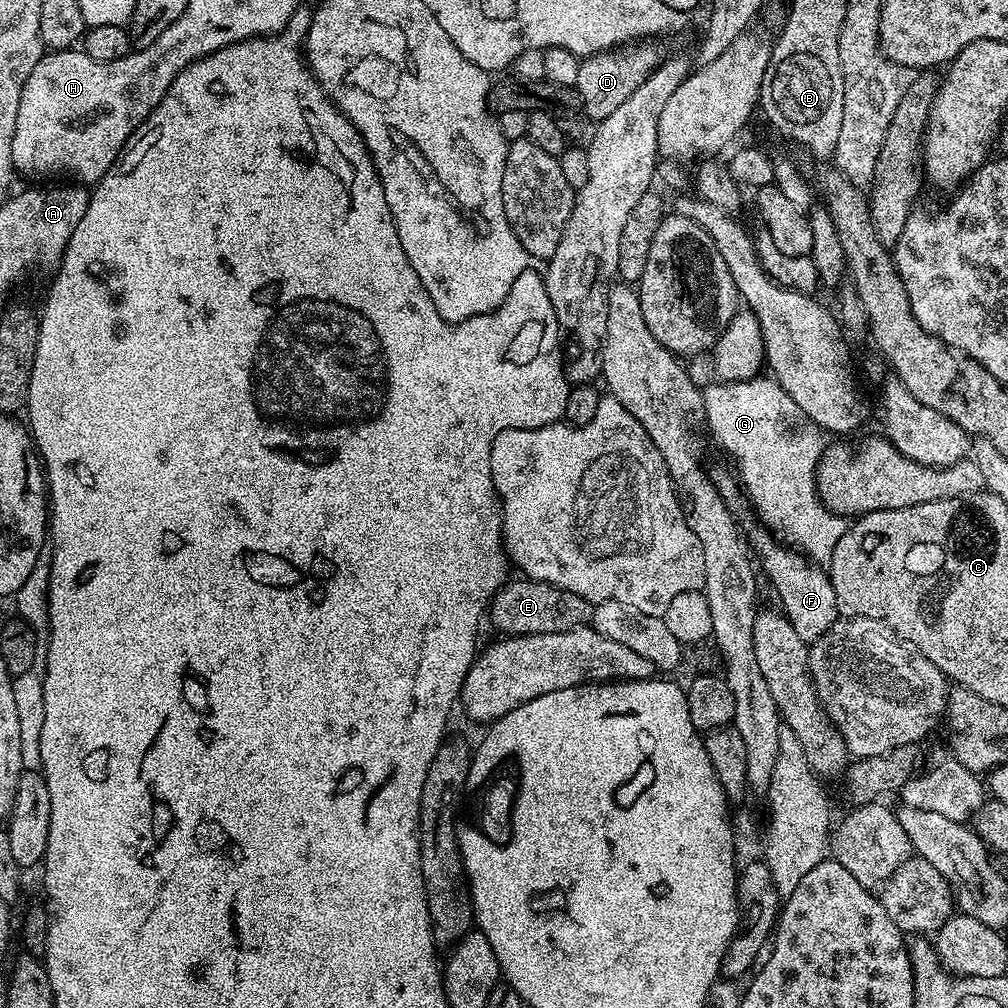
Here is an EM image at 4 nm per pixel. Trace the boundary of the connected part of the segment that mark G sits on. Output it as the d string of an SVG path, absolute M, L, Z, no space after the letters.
M759 374L750 380L713 383L702 392L703 415L708 416L708 428L717 446L736 460L735 475L743 495L746 500L748 496L761 520L757 521L769 533L785 536L789 545L797 544L792 546L817 565L827 565L838 538L842 538L850 524L845 517L835 516L816 492L816 467L824 455L825 433L816 426L792 432L798 411L775 378Z

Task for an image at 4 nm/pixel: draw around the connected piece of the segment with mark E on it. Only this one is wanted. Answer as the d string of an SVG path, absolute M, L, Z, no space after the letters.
M509 579L496 591L486 613L487 619L492 619L493 626L505 637L558 634L585 627L591 621L593 605L588 604L586 598L578 598L578 594L570 594L570 590L555 588L546 582L519 579Z

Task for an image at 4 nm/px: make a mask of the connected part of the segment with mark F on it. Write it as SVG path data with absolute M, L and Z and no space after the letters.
M756 526L752 536L750 532L751 551L758 557L758 564L762 572L762 567L764 567L764 572L768 575L768 580L772 583L777 598L780 599L779 607L790 622L790 626L794 626L794 634L798 634L798 638L802 638L805 644L811 646L818 638L822 638L822 634L826 634L826 630L830 630L830 626L834 626L837 622L834 586L823 567L809 562L803 555L797 554L787 547L779 548L775 542L777 543L763 527Z

